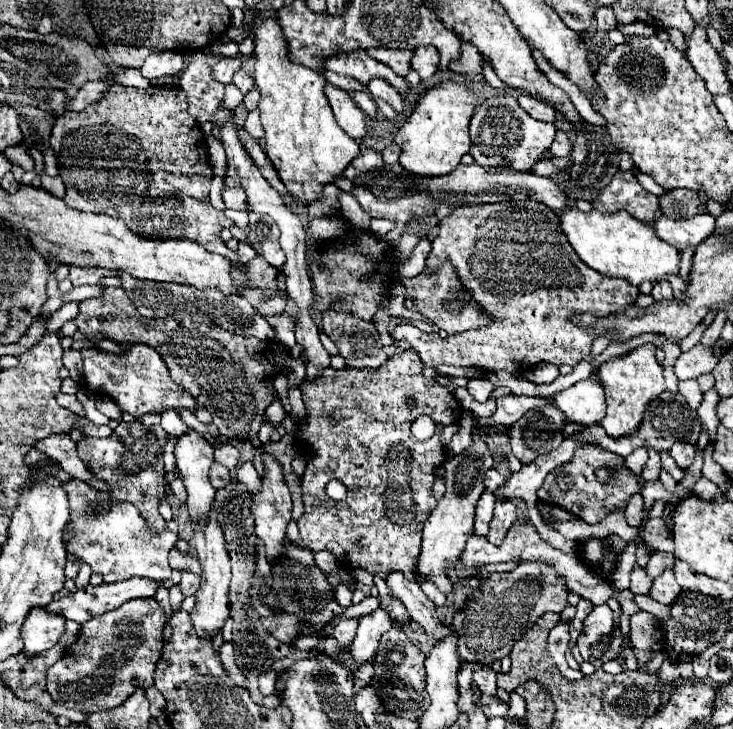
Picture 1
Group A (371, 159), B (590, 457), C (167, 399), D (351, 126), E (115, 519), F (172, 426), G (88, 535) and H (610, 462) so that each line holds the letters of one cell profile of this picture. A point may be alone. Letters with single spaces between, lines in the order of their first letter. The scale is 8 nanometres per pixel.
A
B H
C
D
E G
F

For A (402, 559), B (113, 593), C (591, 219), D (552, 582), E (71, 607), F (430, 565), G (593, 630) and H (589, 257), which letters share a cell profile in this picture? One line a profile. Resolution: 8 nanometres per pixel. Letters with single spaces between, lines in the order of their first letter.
A
B E
C H
D
F
G

